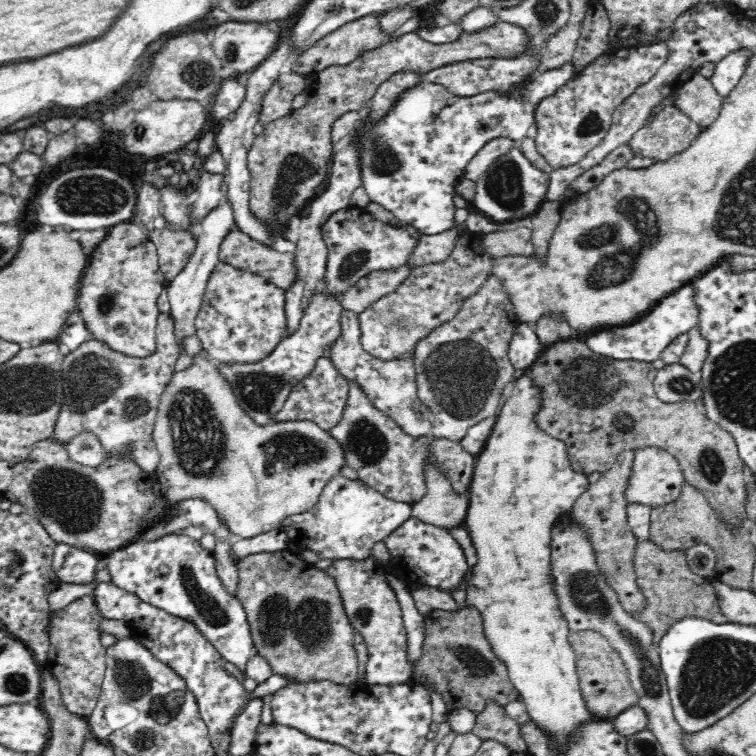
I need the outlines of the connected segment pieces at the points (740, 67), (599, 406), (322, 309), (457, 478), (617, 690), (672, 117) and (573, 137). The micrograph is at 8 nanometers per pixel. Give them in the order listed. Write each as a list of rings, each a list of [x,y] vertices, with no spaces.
[[[740,47],[740,50],[730,52],[726,58],[715,64],[712,76],[709,78],[720,96],[727,97],[731,90],[740,82],[752,56],[755,54],[748,47]]]
[[[573,338],[572,340],[556,342],[554,345],[544,349],[543,353],[536,358],[536,362],[530,366],[527,372],[529,378],[531,378],[531,385],[533,388],[537,388],[537,390],[539,390],[540,396],[540,408],[538,408],[538,410],[536,410],[536,414],[534,414],[534,422],[536,422],[536,425],[538,425],[541,430],[544,430],[547,434],[550,434],[565,443],[569,462],[574,471],[587,476],[594,472],[602,473],[612,468],[614,462],[617,460],[617,456],[623,450],[636,450],[637,448],[644,446],[662,447],[664,450],[667,450],[670,454],[677,458],[678,463],[681,465],[685,482],[701,492],[701,495],[704,496],[704,498],[708,501],[708,504],[712,507],[715,515],[718,518],[721,518],[725,524],[729,526],[730,531],[738,531],[738,528],[743,526],[744,520],[746,520],[746,504],[748,504],[748,500],[746,500],[746,498],[748,498],[748,496],[746,496],[746,486],[744,485],[745,476],[743,474],[743,458],[740,457],[734,436],[730,432],[727,432],[722,426],[720,426],[720,424],[710,420],[710,418],[706,416],[704,410],[698,408],[695,402],[688,402],[684,400],[668,403],[659,400],[656,396],[653,385],[657,371],[651,362],[640,362],[634,360],[617,361],[594,352],[592,349],[588,348],[586,344],[584,344],[584,340],[574,342]]]
[[[318,290],[312,298],[300,328],[292,336],[284,336],[280,342],[264,357],[252,362],[216,362],[218,372],[230,383],[239,406],[258,425],[272,424],[272,415],[280,412],[288,398],[289,390],[312,369],[316,359],[324,352],[329,352],[333,340],[339,335],[340,311],[342,305],[335,298],[327,298]]]
[[[355,382],[349,383],[349,400],[344,412],[344,419],[342,422],[339,422],[337,426],[334,426],[330,432],[339,440],[340,445],[344,447],[347,466],[358,474],[361,482],[368,488],[383,493],[386,498],[413,504],[413,502],[416,502],[425,491],[425,482],[423,481],[426,457],[434,455],[435,460],[439,462],[439,468],[447,472],[447,476],[451,478],[454,489],[456,489],[458,493],[468,491],[469,484],[473,478],[473,471],[475,470],[476,456],[466,452],[458,441],[436,439],[434,437],[411,438],[404,435],[400,427],[396,425],[396,422],[392,421],[392,419],[388,419],[384,413],[377,410],[373,404],[368,401],[368,398],[361,392],[361,389]]]
[[[570,630],[567,641],[576,657],[576,675],[588,709],[594,711],[602,720],[612,721],[626,708],[639,704],[639,696],[632,688],[627,666],[606,637],[591,630]]]
[[[664,105],[646,127],[637,130],[627,142],[634,155],[665,161],[686,148],[701,127],[674,105]]]
[[[664,42],[652,46],[613,48],[574,75],[556,94],[536,106],[537,136],[535,146],[554,169],[576,164],[606,136],[612,124],[613,110],[640,85],[646,84],[666,62],[668,48]]]

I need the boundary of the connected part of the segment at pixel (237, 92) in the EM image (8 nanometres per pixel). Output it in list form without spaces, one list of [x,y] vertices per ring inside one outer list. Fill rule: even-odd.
[[[232,76],[223,79],[217,90],[210,112],[213,118],[224,120],[241,105],[246,94],[246,87],[241,77]]]

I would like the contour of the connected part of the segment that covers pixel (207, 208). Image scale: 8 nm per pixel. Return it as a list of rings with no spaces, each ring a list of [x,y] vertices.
[[[205,170],[199,179],[197,185],[198,198],[192,204],[194,222],[200,222],[201,218],[210,214],[218,206],[218,202],[227,195],[222,192],[224,173],[212,173]]]

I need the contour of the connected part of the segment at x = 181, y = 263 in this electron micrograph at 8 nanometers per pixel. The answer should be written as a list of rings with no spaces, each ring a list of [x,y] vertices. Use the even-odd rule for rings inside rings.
[[[158,230],[152,232],[151,241],[157,250],[157,263],[167,282],[182,272],[195,249],[198,232],[187,230]]]

